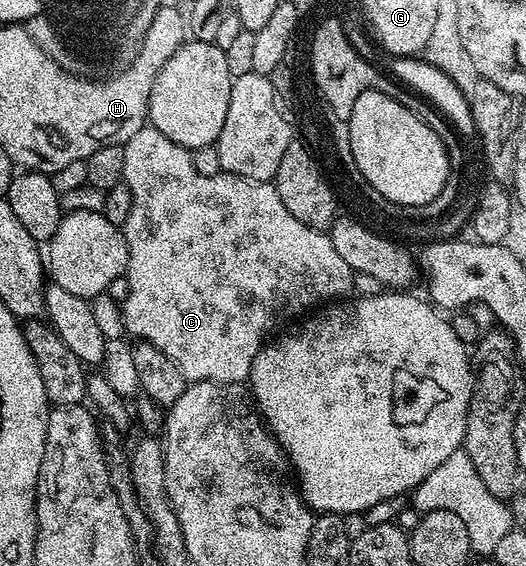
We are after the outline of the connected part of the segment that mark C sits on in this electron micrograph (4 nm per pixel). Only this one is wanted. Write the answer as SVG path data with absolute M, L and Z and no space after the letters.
M151 125L138 129L138 133L134 133L134 137L130 137L130 141L126 141L122 146L124 148L124 177L122 181L130 189L132 198L130 217L126 217L122 228L128 242L126 274L130 281L130 297L126 297L126 301L122 305L124 327L130 334L137 335L135 337L137 340L162 349L162 353L166 353L166 357L170 357L170 361L174 361L174 365L178 365L178 369L182 369L182 373L189 383L201 383L202 381L244 383L252 371L254 357L258 357L261 347L277 330L277 328L275 329L276 323L284 323L287 319L292 318L295 320L297 317L303 316L309 309L316 309L329 301L339 300L353 290L354 273L350 269L350 265L346 265L346 261L342 261L342 256L334 250L331 234L325 233L319 227L302 225L302 221L298 221L298 217L294 217L294 213L290 213L290 209L286 209L286 205L282 205L282 197L278 197L275 182L263 183L227 173L206 177L204 174L198 173L198 169L194 169L192 151L189 148L179 147L174 141L170 141L170 137L166 137L157 127Z

